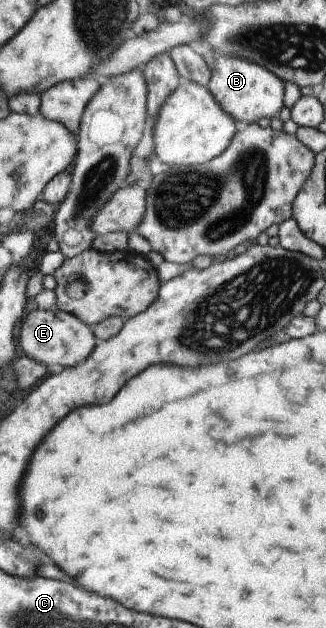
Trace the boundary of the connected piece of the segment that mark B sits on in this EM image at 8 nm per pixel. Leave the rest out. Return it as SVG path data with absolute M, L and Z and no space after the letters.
M205 47L202 57L210 69L211 78L205 88L210 92L214 101L241 126L245 124L256 124L258 119L271 119L277 117L283 106L283 81L275 75L267 72L259 65L251 64L246 60L238 60L235 57L212 52Z

